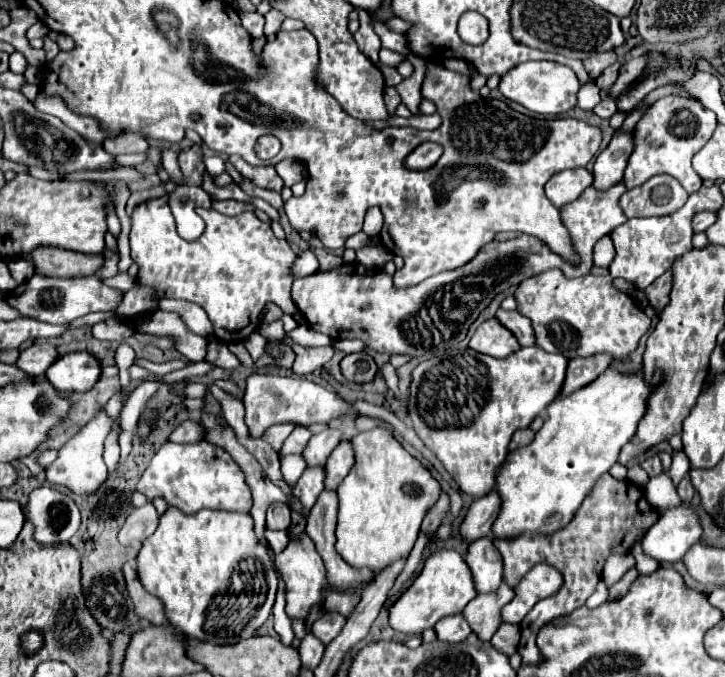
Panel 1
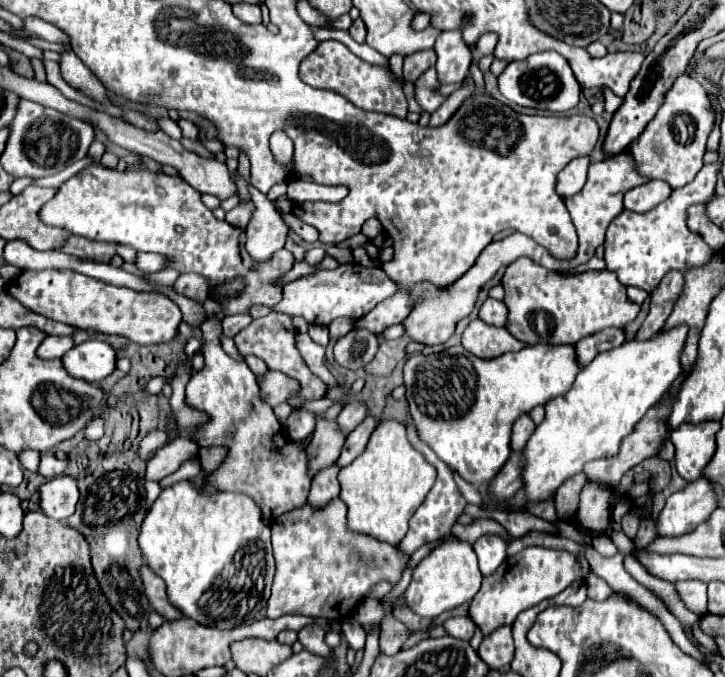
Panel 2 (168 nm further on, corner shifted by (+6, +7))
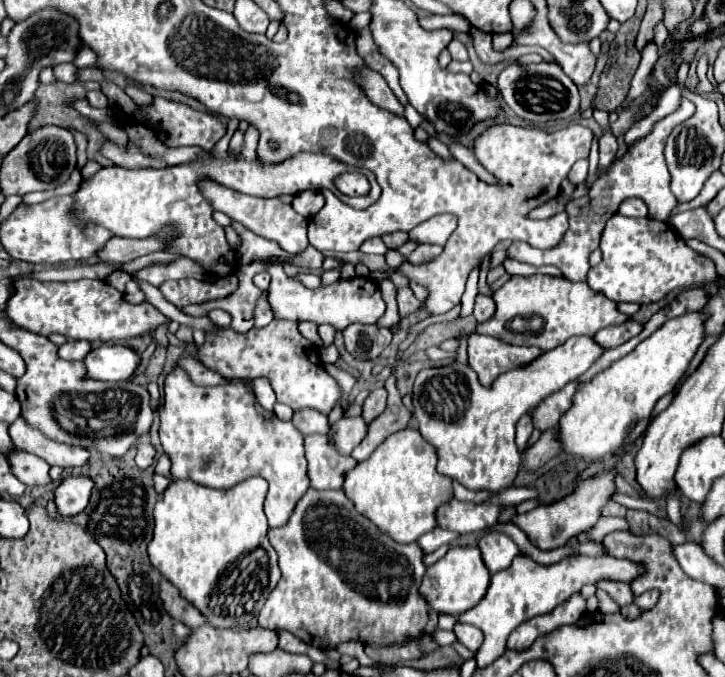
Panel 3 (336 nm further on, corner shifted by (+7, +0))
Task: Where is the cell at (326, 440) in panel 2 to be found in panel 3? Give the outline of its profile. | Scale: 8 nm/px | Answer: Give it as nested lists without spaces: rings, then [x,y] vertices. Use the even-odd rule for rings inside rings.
[[[362,416],[356,418],[342,418],[332,426],[332,442],[336,450],[348,456],[368,434],[368,422]]]

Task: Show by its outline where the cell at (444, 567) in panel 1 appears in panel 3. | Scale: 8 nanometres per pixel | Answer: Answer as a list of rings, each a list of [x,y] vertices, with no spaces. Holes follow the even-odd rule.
[[[456,546],[450,548],[444,558],[440,558],[436,564],[428,566],[424,584],[422,584],[422,596],[430,602],[430,608],[438,614],[452,614],[460,616],[468,608],[476,606],[490,584],[490,572],[484,566],[482,552],[478,546]]]

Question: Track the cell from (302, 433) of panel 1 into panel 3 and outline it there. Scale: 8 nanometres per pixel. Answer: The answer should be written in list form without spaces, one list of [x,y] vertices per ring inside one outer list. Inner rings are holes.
[[[304,408],[304,410],[294,412],[292,422],[296,422],[298,430],[300,430],[304,436],[306,436],[306,434],[328,434],[328,432],[330,432],[328,416],[316,412],[316,410],[310,410],[310,408]]]

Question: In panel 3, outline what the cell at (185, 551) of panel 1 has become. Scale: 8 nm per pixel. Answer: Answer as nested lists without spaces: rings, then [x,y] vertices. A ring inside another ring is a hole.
[[[248,478],[228,490],[216,490],[194,480],[172,480],[160,494],[154,508],[154,538],[148,544],[152,566],[170,580],[186,600],[192,600],[216,628],[242,628],[256,620],[268,594],[280,580],[278,556],[268,542],[268,522],[264,516],[264,500],[268,482],[264,478]]]

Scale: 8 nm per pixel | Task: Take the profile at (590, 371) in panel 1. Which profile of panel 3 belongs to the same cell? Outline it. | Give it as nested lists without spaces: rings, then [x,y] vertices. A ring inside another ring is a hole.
[[[630,318],[630,320],[622,322],[622,324],[614,324],[610,328],[600,330],[594,338],[598,340],[598,344],[602,344],[602,348],[616,348],[616,346],[628,342],[630,338],[634,338],[636,334],[640,334],[642,328],[644,328],[642,322]]]

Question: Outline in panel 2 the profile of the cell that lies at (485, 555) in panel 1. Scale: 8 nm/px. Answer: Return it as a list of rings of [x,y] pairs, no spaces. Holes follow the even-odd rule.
[[[483,535],[473,543],[473,549],[475,549],[475,555],[479,557],[479,569],[483,577],[487,577],[495,573],[497,567],[503,563],[507,545],[497,535]]]

